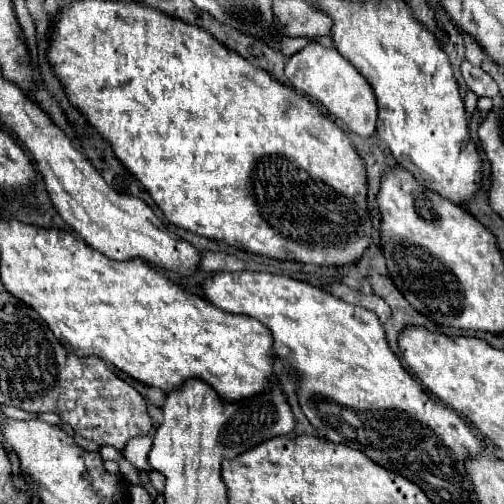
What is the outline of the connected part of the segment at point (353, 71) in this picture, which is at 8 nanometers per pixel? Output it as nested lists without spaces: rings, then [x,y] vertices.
[[[310,43],[296,55],[292,55],[286,63],[286,77],[298,89],[300,93],[316,99],[330,117],[342,119],[350,131],[370,137],[376,131],[376,117],[378,117],[378,105],[376,95],[366,81],[362,73],[358,73],[356,67],[352,67],[350,61],[346,61],[334,47],[322,47],[320,43]]]

